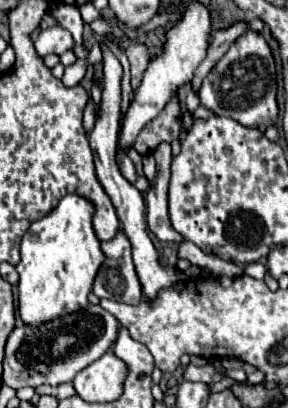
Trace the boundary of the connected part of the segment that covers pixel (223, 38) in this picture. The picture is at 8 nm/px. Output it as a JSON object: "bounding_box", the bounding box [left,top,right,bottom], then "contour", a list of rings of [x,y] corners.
{"bounding_box":[191,21,249,93],"contour":[[[235,21],[233,25],[215,31],[213,41],[211,41],[211,45],[209,45],[209,49],[207,49],[207,57],[205,57],[203,63],[195,69],[195,77],[193,77],[193,81],[191,81],[195,93],[199,91],[199,85],[201,85],[203,77],[205,77],[205,75],[215,67],[215,63],[227,53],[227,49],[231,47],[231,43],[235,43],[235,39],[239,39],[247,29],[249,29],[249,25],[247,25],[245,21]]]}

